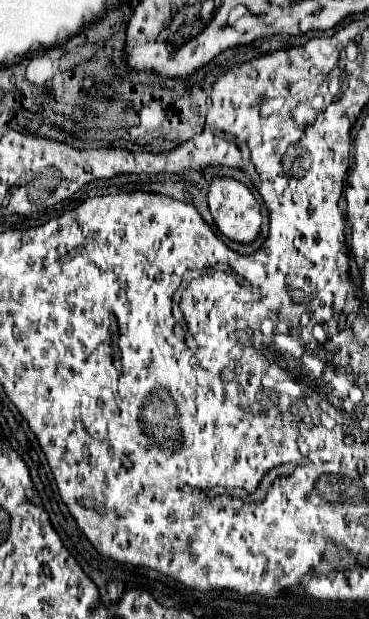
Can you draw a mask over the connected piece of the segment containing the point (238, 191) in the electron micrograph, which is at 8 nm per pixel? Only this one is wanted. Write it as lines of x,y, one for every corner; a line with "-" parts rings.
219,177
209,187
209,209
219,231
235,243
253,243
261,231
261,211
253,193
239,181

